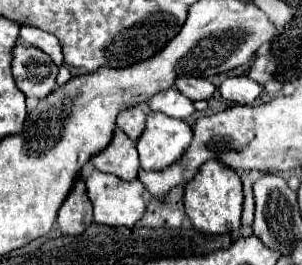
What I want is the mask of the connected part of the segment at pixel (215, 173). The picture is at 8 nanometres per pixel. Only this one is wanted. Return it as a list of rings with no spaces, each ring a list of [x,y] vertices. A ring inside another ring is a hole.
[[[208,160],[184,188],[184,210],[194,228],[208,234],[226,234],[240,226],[242,214],[242,182],[238,174],[218,160]]]

